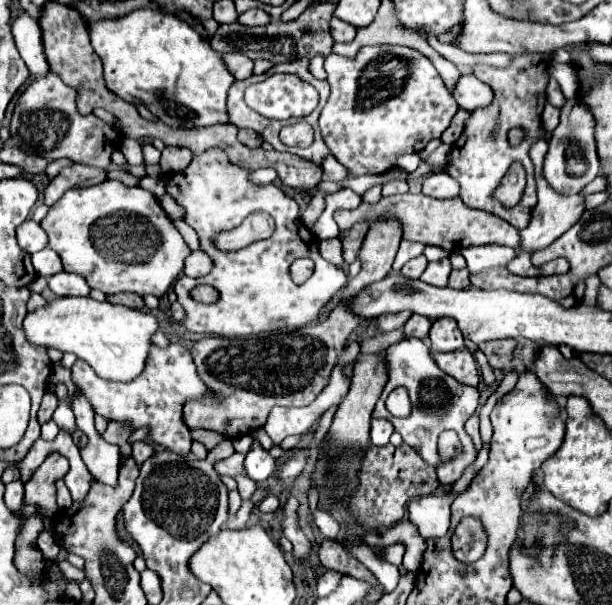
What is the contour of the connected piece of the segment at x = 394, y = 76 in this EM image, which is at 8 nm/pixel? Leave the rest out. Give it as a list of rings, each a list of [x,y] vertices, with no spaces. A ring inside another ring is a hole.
[[[364,46],[358,50],[356,58],[330,54],[326,56],[324,68],[328,72],[332,94],[320,114],[320,130],[334,158],[348,170],[348,178],[388,172],[394,168],[398,156],[420,152],[432,138],[440,138],[442,132],[450,126],[452,116],[458,112],[456,100],[446,90],[434,64],[424,54],[408,46]]]

